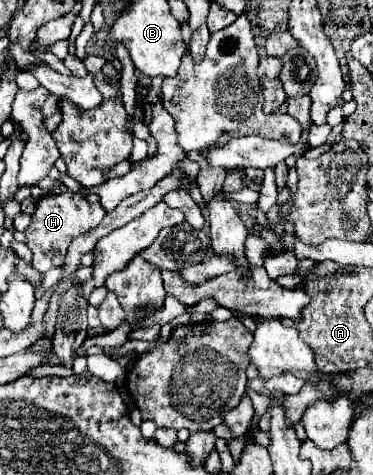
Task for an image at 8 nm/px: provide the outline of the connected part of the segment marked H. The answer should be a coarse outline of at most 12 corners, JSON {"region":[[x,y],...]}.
{"region":[[81,193],[37,201],[25,245],[33,269],[61,267],[69,243],[105,217]]}

